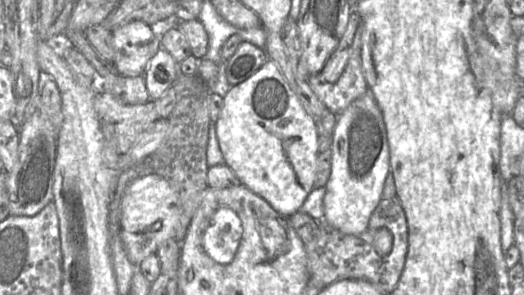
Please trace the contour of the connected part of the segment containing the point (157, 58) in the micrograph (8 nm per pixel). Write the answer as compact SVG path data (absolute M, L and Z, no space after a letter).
M163 47L150 60L144 74L146 88L151 100L160 98L173 86L179 71L179 64Z

